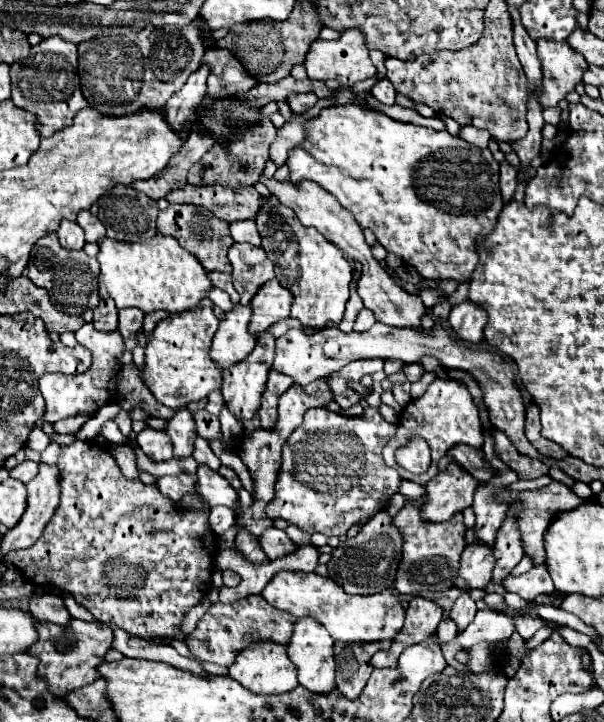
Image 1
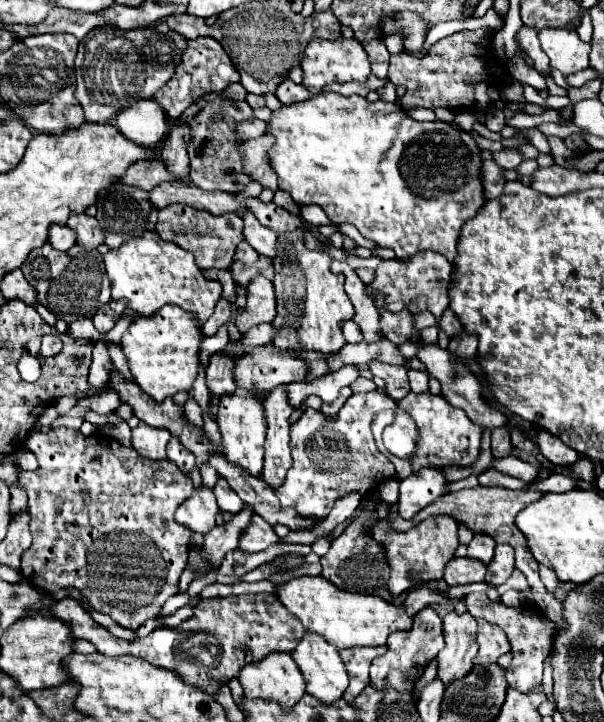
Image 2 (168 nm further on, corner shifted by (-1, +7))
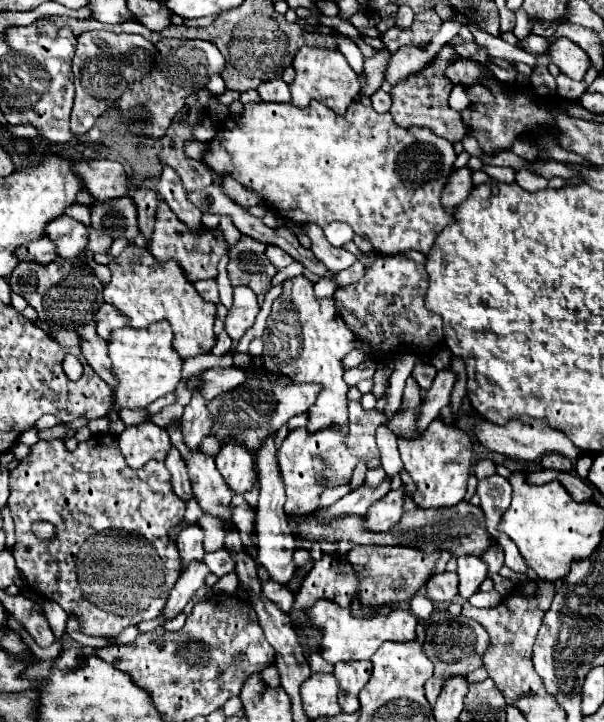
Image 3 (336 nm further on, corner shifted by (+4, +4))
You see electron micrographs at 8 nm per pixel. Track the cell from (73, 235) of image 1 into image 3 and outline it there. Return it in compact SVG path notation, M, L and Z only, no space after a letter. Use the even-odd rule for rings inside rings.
M39 238L35 242L29 242L25 246L21 246L17 250L19 260L37 260L37 262L53 262L57 258L57 246L53 246L53 242L49 242L49 238Z

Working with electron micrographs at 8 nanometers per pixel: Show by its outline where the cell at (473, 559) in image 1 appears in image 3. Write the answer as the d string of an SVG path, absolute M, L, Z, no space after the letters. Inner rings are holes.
M441 572L429 578L427 598L433 602L451 602L457 596L457 572Z

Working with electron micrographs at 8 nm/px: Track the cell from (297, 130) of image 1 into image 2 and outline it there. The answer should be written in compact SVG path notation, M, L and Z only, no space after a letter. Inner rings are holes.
M260 135L256 139L246 141L242 145L242 167L252 181L258 181L262 187L276 191L278 189L276 175L274 171L270 171L270 163L266 163L270 143L274 143L272 135Z

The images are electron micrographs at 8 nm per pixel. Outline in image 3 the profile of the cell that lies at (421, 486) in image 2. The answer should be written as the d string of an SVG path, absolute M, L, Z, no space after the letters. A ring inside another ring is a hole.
M405 486L387 492L387 496L383 496L377 504L373 504L365 514L367 518L365 528L373 532L391 530L401 520L401 514L405 512L403 500L405 500Z

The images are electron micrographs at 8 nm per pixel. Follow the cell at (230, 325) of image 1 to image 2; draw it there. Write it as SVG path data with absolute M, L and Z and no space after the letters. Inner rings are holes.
M214 355L210 357L208 369L206 369L206 383L212 399L222 399L226 395L232 395L236 391L234 383L234 359L224 357L224 355Z

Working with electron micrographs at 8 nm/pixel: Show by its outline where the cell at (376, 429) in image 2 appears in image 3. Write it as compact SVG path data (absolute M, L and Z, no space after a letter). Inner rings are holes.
M417 406L417 408L401 408L401 410L397 410L395 412L395 416L387 422L387 428L397 436L397 446L399 446L399 454L401 454L401 460L403 460L403 466L407 468L407 472L411 474L411 478L413 478L413 482L417 484L417 492L415 492L415 496L413 496L413 500L419 504L419 506L425 506L425 508L439 508L439 506L455 506L457 502L461 502L463 500L463 496L465 496L465 492L467 492L467 480L469 480L469 474L471 474L471 466L473 466L473 440L471 440L471 436L469 434L465 434L463 430L459 430L459 428L455 428L455 426L451 426L451 424L445 424L445 422L441 422L441 418L437 418L435 422L431 422L429 424L429 428L427 430L417 430L417 410L419 410L421 406Z

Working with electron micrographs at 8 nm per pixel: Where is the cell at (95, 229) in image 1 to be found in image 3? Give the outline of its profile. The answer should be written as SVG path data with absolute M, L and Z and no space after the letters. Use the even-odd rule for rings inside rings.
M55 218L53 222L49 222L45 232L57 244L57 254L61 258L75 258L77 254L81 254L81 250L87 250L89 228L75 218Z

